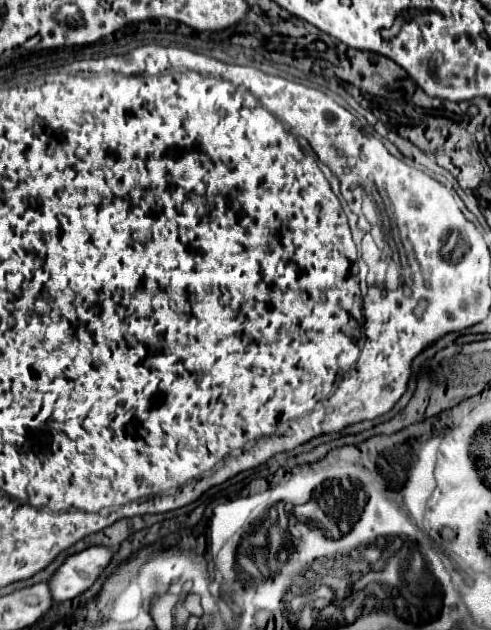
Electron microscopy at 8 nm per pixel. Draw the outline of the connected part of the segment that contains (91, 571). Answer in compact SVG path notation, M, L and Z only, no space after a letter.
M95 545L83 549L81 553L69 555L49 581L53 599L67 601L85 593L97 581L101 571L111 563L113 553L115 551L105 545Z

